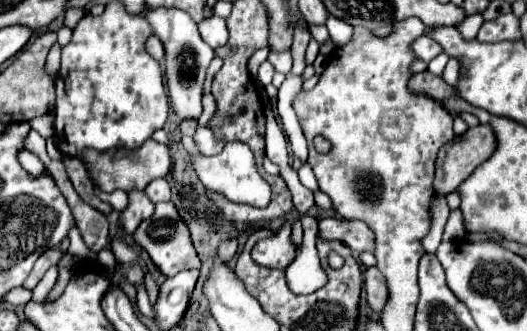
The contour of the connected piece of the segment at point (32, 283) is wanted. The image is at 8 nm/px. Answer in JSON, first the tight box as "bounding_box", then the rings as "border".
{"bounding_box":[23,248,63,290],"border":[[[49,248],[49,250],[45,250],[45,252],[37,258],[37,264],[33,266],[33,270],[31,270],[31,274],[27,276],[27,280],[23,282],[23,288],[33,290],[33,288],[37,286],[37,282],[43,278],[43,274],[45,274],[51,266],[57,266],[57,264],[61,262],[61,258],[63,258],[63,252],[61,252],[59,248]]]}

